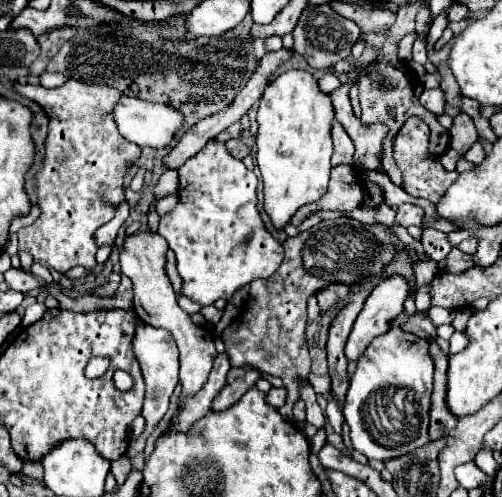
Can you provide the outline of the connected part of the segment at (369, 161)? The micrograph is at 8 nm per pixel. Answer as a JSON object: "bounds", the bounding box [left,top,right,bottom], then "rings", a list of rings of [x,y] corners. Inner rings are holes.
{"bounds":[332,60,388,170],"rings":[[[378,60],[368,62],[364,66],[358,66],[356,80],[346,82],[340,88],[336,88],[336,92],[332,92],[336,120],[344,126],[344,130],[352,138],[352,142],[356,146],[354,162],[358,168],[364,168],[364,170],[380,170],[380,162],[378,162],[380,144],[382,144],[382,138],[386,136],[388,128],[380,123],[364,126],[360,122],[360,118],[356,118],[352,112],[348,92],[352,86],[356,86],[360,82],[360,76],[364,76],[368,70],[376,70],[376,68],[378,68]]]}

